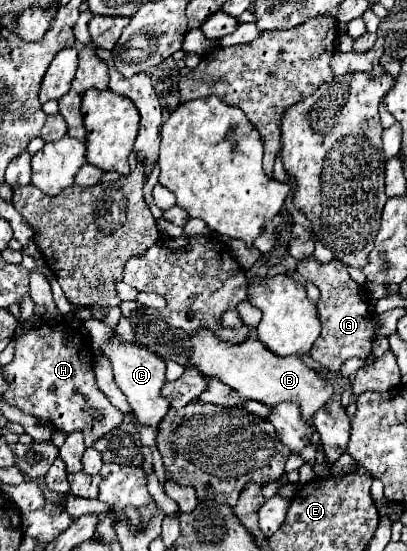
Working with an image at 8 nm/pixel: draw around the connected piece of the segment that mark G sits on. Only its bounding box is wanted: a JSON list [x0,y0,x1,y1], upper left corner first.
[296,257,372,371]

